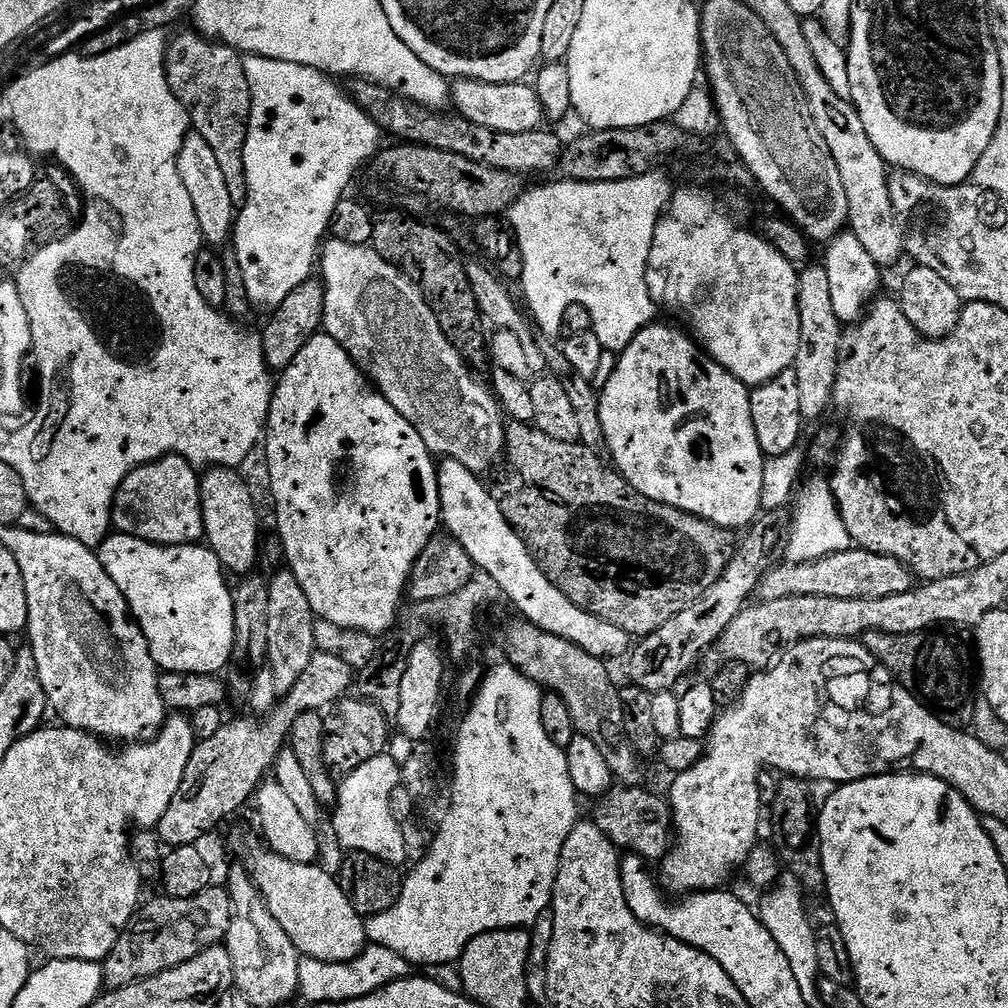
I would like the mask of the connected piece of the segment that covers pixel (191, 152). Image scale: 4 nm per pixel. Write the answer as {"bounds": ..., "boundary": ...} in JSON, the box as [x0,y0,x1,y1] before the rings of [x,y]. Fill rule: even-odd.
{"bounds":[176,130,238,246],"boundary":[[[195,130],[189,131],[188,137],[182,142],[176,165],[182,183],[190,193],[190,202],[194,202],[194,214],[198,214],[203,243],[208,246],[227,245],[236,226],[238,205],[234,198],[230,198],[230,189],[226,187],[226,178],[222,178],[222,170],[218,167],[218,158],[214,158],[214,150],[210,150],[210,142],[206,142],[206,138],[202,138],[202,134]]]}

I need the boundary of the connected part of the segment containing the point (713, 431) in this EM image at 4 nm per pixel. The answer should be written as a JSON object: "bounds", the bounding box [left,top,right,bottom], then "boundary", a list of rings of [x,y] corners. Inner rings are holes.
{"bounds":[599,323,766,529],"boundary":[[[660,323],[649,324],[637,334],[634,342],[630,342],[630,346],[626,346],[624,352],[619,353],[614,374],[610,374],[610,382],[606,382],[606,386],[599,389],[600,417],[607,455],[612,455],[611,463],[616,471],[628,479],[630,486],[634,486],[634,490],[638,490],[646,498],[654,502],[662,502],[666,506],[674,506],[678,510],[689,512],[703,520],[709,520],[711,524],[716,524],[719,528],[747,529],[762,512],[760,500],[765,499],[762,490],[762,474],[766,463],[764,451],[758,446],[758,434],[754,434],[754,418],[750,414],[749,385],[734,378],[734,374],[730,374],[718,361],[712,359],[683,327],[671,328],[668,324]]]}

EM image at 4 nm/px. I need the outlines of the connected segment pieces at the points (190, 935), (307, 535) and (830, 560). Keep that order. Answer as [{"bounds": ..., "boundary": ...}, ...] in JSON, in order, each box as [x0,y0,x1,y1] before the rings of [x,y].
[{"bounds":[102,886,232,989],"boundary":[[[213,886],[202,890],[202,894],[194,894],[194,898],[174,898],[167,894],[161,897],[161,900],[152,900],[149,904],[147,901],[137,911],[125,932],[118,938],[114,950],[110,950],[110,954],[102,961],[105,989],[130,986],[139,980],[154,978],[154,974],[165,972],[174,966],[182,966],[182,962],[190,962],[190,958],[194,958],[202,950],[215,948],[227,941],[232,921],[232,903],[227,887]]]},{"bounds":[266,334,442,634],"boundary":[[[317,334],[311,336],[306,342],[306,346],[302,346],[302,354],[298,354],[298,358],[294,358],[294,362],[290,362],[288,368],[283,369],[282,376],[284,381],[275,385],[272,393],[272,405],[268,411],[268,423],[266,425],[266,444],[268,440],[268,480],[272,483],[272,500],[276,503],[276,528],[280,531],[280,540],[284,543],[284,556],[287,567],[292,569],[292,573],[298,578],[298,582],[302,586],[302,590],[306,590],[306,598],[310,598],[310,606],[316,611],[317,617],[326,619],[328,622],[334,623],[335,626],[348,627],[350,630],[364,631],[373,634],[388,634],[397,627],[396,615],[400,612],[400,603],[406,600],[405,592],[409,587],[412,566],[422,554],[423,548],[430,542],[432,536],[437,534],[442,524],[442,513],[440,510],[440,491],[438,490],[438,478],[436,477],[437,461],[434,459],[432,451],[426,446],[426,442],[422,442],[422,434],[418,434],[418,430],[414,430],[414,426],[410,426],[410,422],[406,422],[406,418],[402,418],[402,414],[398,414],[398,410],[394,410],[394,406],[385,396],[377,392],[375,387],[370,383],[367,376],[360,371],[360,367],[352,361],[350,354],[346,354],[346,350],[342,350],[342,346],[338,346],[338,342],[334,342],[334,338],[330,338],[327,334]]]},{"bounds":[758,546,914,601],"boundary":[[[855,546],[845,552],[830,554],[821,560],[806,564],[777,563],[760,577],[758,596],[761,601],[787,596],[818,595],[822,598],[878,599],[904,594],[914,587],[912,571],[898,558],[867,552]]]}]

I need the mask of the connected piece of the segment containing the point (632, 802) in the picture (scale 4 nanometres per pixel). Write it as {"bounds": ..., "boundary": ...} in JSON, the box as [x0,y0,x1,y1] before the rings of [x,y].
{"bounds":[591,786,674,861],"boundary":[[[616,786],[604,793],[595,801],[596,809],[593,810],[591,819],[606,834],[610,843],[616,845],[617,849],[625,853],[640,857],[641,861],[656,860],[663,861],[674,844],[674,821],[672,810],[667,799],[655,796],[652,792],[647,792],[644,786]]]}

